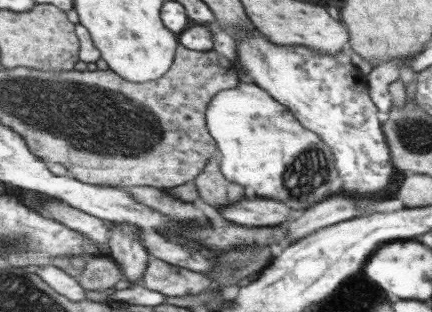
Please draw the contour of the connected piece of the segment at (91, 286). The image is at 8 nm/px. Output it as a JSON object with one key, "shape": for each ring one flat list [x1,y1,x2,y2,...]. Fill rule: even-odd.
{"shape":[[109,257,86,258,84,268,76,277,76,282,83,290,103,292,106,288,112,288,123,278,117,264]]}

